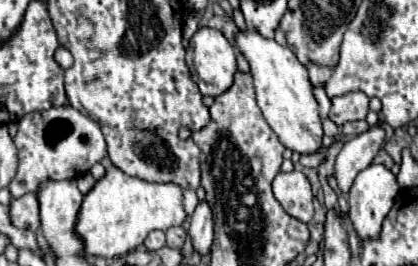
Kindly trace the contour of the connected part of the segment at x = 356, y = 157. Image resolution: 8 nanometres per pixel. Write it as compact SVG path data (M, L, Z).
M375 125L369 131L353 137L343 145L343 149L335 159L335 177L337 177L339 191L343 195L349 193L355 175L367 165L371 165L373 157L381 149L383 137L385 137L385 131L379 125Z

